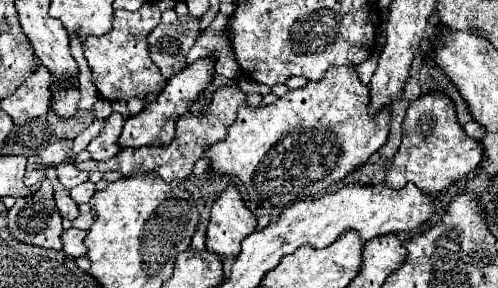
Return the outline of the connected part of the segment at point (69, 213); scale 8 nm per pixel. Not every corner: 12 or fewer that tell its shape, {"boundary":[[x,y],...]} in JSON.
{"boundary":[[56,169],[43,173],[52,183],[58,211],[66,219],[78,217],[68,189],[60,185]]}

